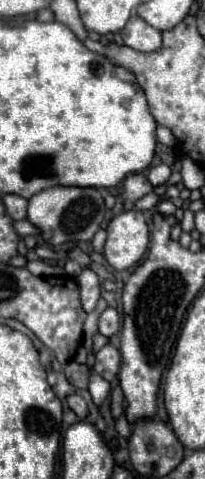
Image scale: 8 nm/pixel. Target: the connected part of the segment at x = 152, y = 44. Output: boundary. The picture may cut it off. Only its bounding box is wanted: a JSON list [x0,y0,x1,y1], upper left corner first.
[120,16,162,52]

